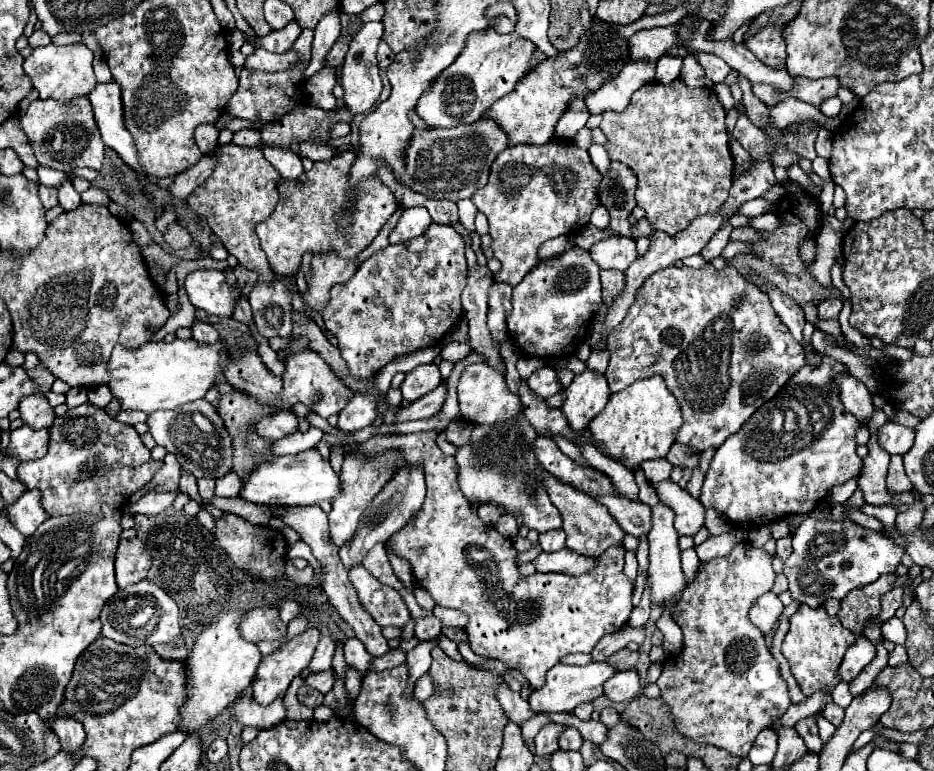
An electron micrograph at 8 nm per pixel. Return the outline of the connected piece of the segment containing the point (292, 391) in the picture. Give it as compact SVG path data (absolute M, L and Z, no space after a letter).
M312 350L294 352L284 358L282 382L284 382L282 394L280 394L282 408L292 408L294 404L300 402L300 404L306 404L316 414L328 418L332 414L338 414L344 408L344 404L348 402L348 388L340 380L336 380L330 366L320 358L320 354L316 354Z

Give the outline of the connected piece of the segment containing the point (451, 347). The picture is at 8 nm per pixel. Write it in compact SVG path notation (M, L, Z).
M450 342L450 344L446 344L446 346L442 348L440 354L442 354L442 358L456 362L456 360L464 358L468 352L470 352L470 346L468 346L468 344L456 344L456 342Z

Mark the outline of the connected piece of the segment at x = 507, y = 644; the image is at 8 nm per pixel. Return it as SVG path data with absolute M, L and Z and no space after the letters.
M418 432L404 436L372 436L362 442L360 448L364 452L382 452L386 448L398 448L404 452L406 466L422 464L426 472L428 494L420 512L400 530L390 542L396 556L410 560L412 572L418 580L418 586L426 588L434 602L444 608L456 608L468 616L468 642L474 654L488 656L504 662L508 668L518 668L526 680L534 688L542 688L546 684L546 674L554 668L564 656L582 652L590 654L598 640L606 634L618 632L630 618L632 612L632 584L622 572L624 566L624 548L608 548L596 560L598 564L580 576L568 574L532 574L528 578L518 574L516 556L518 550L512 546L512 540L504 538L496 532L494 526L484 524L476 510L460 496L460 488L456 488L456 460L452 456L442 454L436 446L436 432Z

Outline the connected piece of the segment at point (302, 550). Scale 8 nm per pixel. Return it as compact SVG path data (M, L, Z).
M301 540L294 544L289 544L287 547L286 558L294 559L295 556L301 556L304 558L313 568L314 572L318 572L318 570L320 570L320 564L314 558L310 547Z

